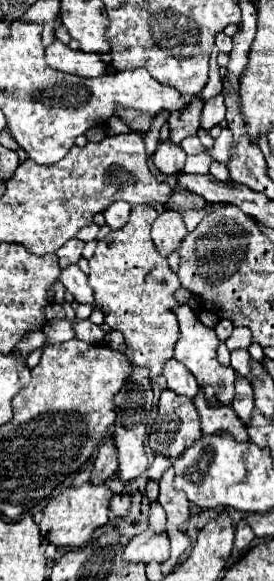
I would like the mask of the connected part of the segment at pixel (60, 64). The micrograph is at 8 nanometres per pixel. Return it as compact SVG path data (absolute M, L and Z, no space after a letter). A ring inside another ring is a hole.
M55 40L45 50L45 60L51 68L61 70L61 72L69 72L69 74L75 74L81 78L97 78L107 72L107 66L99 54L71 50L69 46L65 46L59 40Z

